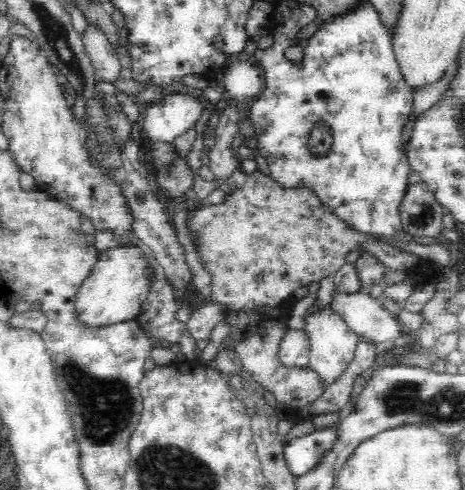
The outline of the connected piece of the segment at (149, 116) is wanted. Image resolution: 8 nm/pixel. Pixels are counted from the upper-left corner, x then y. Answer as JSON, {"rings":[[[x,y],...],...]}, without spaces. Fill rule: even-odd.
{"rings":[[[173,92],[159,97],[147,106],[143,119],[145,134],[153,141],[174,142],[195,126],[205,106],[202,98],[187,93]]]}

